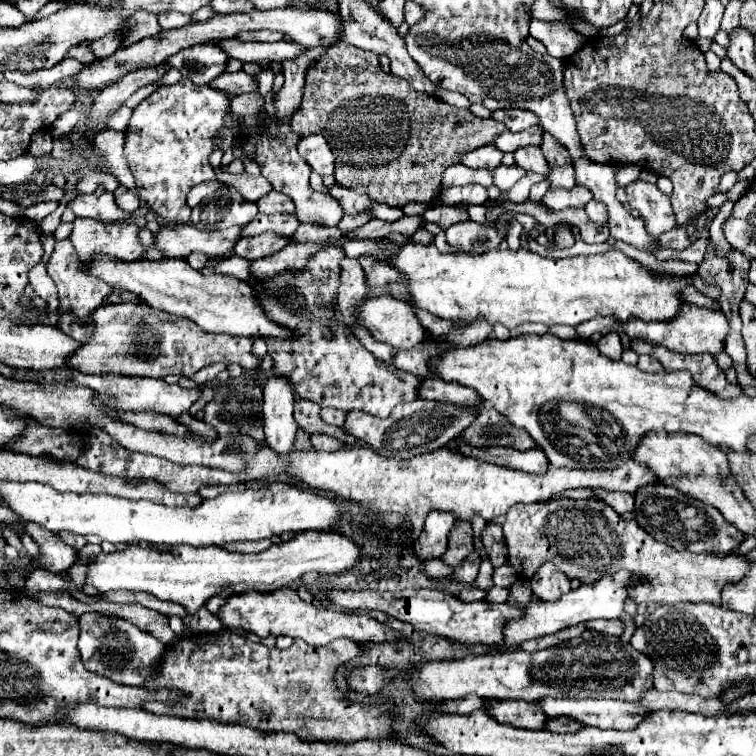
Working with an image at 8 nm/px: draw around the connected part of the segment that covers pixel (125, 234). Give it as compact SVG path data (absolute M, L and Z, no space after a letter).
M76 218L70 242L78 254L84 254L84 260L88 260L88 256L96 256L96 252L116 256L116 260L138 260L146 252L144 244L138 238L138 230L140 228L132 222L98 222L92 218Z

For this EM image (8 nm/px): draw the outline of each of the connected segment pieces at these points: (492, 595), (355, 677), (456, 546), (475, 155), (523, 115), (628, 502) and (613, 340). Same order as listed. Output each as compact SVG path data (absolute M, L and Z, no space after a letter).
M492 586L486 594L486 600L490 602L506 602L510 596L510 590L508 588L500 588L500 586Z
M368 666L368 668L356 668L350 674L348 684L350 684L352 690L366 692L366 694L376 694L376 692L380 692L384 678L386 678L386 674L378 666Z
M454 524L450 536L448 536L448 552L444 552L444 556L440 556L440 560L446 566L456 568L458 564L462 564L468 554L474 552L474 532L472 532L472 524Z
M488 144L488 146L482 146L482 148L476 148L468 154L462 156L462 164L470 166L470 168L488 168L488 170L494 170L502 164L502 156L504 152L500 152L494 144Z
M514 108L514 110L496 110L496 112L492 112L492 118L498 120L498 122L504 122L506 128L512 130L512 132L520 132L524 128L530 128L530 126L538 124L534 112L524 112L520 108Z
M600 492L598 494L600 500L604 500L606 504L610 504L616 512L626 514L626 512L634 512L635 498L626 492Z
M608 332L606 336L602 336L598 342L596 342L598 350L610 358L610 360L620 360L620 354L622 354L622 342L620 342L620 336L616 332Z

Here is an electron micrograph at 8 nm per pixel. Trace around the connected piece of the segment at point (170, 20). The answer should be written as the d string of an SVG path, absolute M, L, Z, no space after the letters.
M168 12L168 14L160 14L158 22L160 22L160 28L180 28L180 26L192 24L194 20L192 20L192 16L184 16L184 14L178 14L178 12Z

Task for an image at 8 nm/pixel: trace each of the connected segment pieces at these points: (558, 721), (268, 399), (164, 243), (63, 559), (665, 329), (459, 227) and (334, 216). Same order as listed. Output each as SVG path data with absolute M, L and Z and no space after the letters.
M556 716L556 718L550 718L548 724L546 724L546 730L550 732L560 732L560 734L566 734L566 732L578 732L582 728L582 724L578 720L572 720L568 716Z
M272 376L264 386L264 436L266 446L276 454L286 456L294 450L294 438L298 424L292 416L294 410L294 392L286 378Z
M190 224L174 226L174 228L160 228L156 234L156 246L164 252L164 256L188 256L192 252L202 252L208 258L222 258L236 242L242 238L242 228L226 228L220 232L202 232Z
M34 524L32 538L34 538L34 542L40 546L40 554L42 554L42 556L40 556L40 560L32 560L30 572L32 572L36 566L42 566L44 570L48 570L48 572L52 572L52 574L62 574L62 572L70 570L70 566L72 566L74 560L76 560L76 550L74 550L74 548L70 548L70 546L64 544L56 534L48 532L46 528L40 528L38 524Z
M682 304L682 310L676 320L670 322L642 322L642 320L630 320L626 326L622 326L626 336L630 338L642 338L652 344L662 344L672 352L680 354L720 354L724 352L724 340L730 332L730 322L724 316L724 312L714 312L708 308L700 308L696 304Z
M472 220L456 222L446 230L446 240L452 248L462 252L476 252L476 254L498 248L498 244L504 238L506 236L500 236L500 232L496 232L494 226L472 222Z
M262 118L256 126L246 130L246 154L250 160L260 164L262 176L274 186L276 192L282 192L290 196L296 204L296 218L300 222L320 222L326 226L338 226L338 222L344 218L344 208L340 202L324 192L314 192L309 182L311 168L302 160L302 156L296 150L296 142L300 140L298 134L292 132L290 124L278 124L270 118Z

